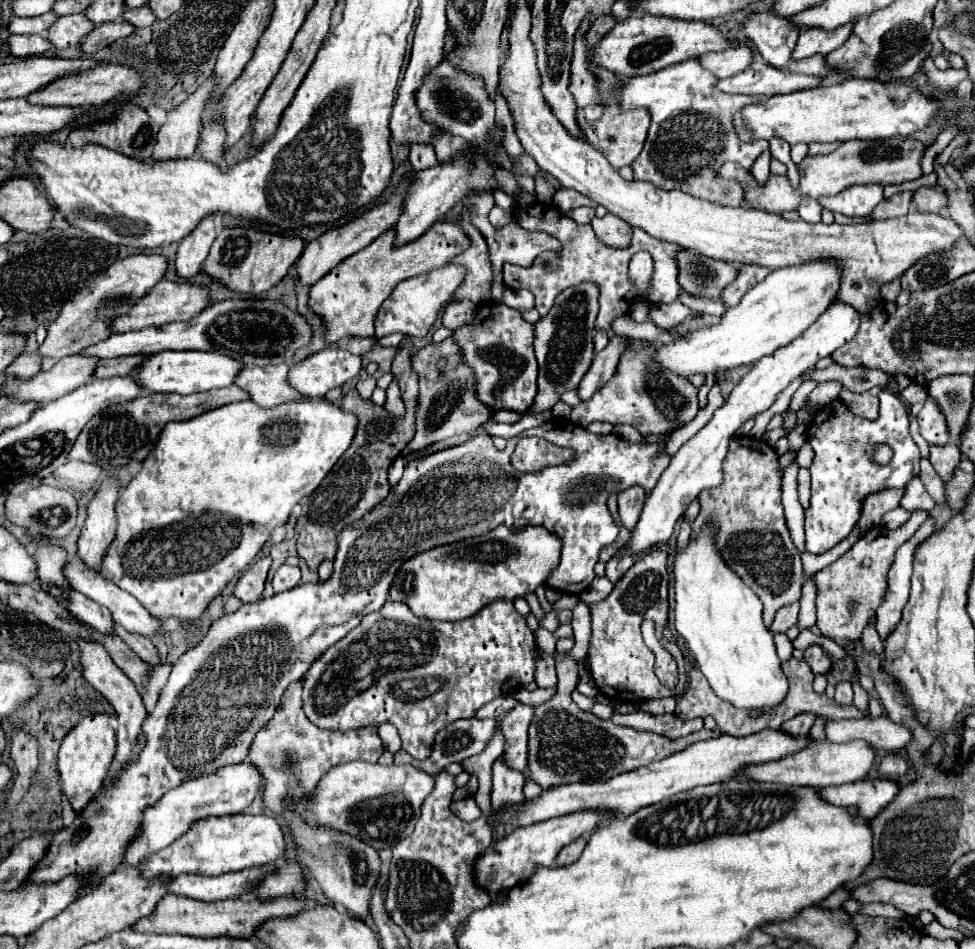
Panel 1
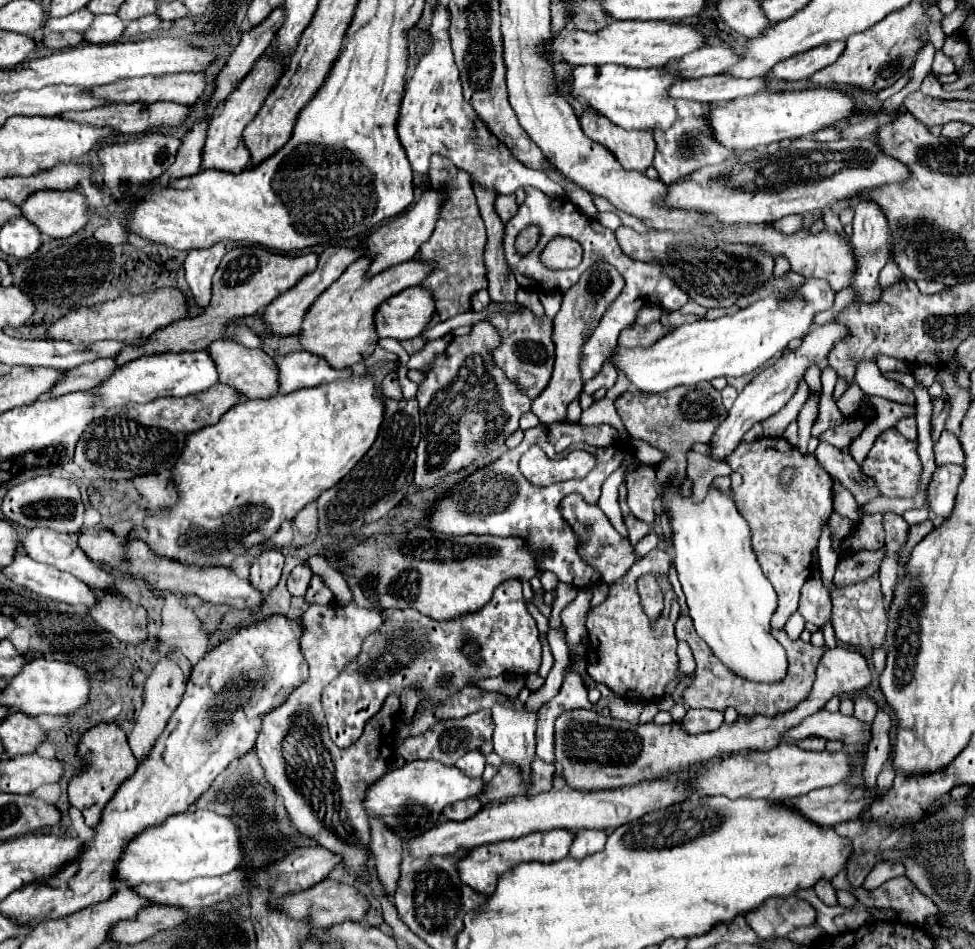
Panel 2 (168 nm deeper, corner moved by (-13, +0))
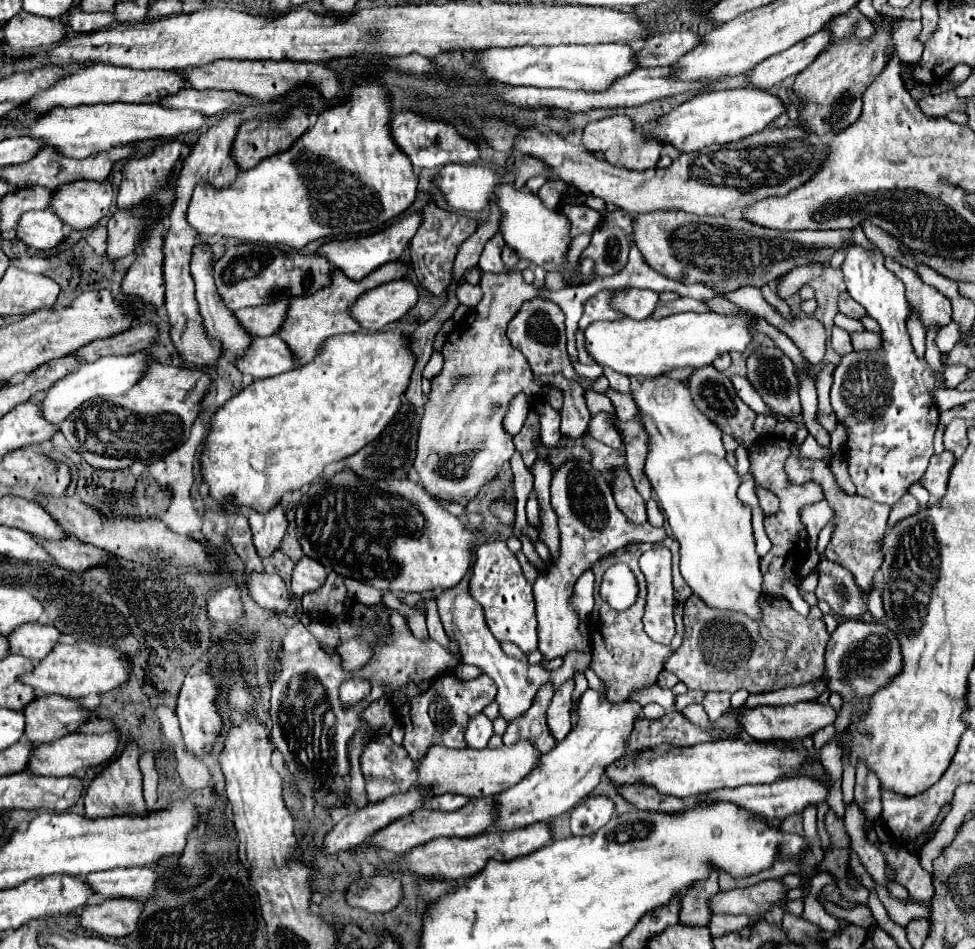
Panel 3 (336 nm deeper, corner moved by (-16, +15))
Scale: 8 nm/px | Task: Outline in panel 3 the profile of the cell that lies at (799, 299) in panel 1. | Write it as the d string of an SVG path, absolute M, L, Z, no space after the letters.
M676 313L664 319L616 319L616 321L596 321L584 329L586 351L588 355L602 367L610 367L616 373L628 377L658 377L660 373L668 373L676 367L704 367L712 365L712 361L730 351L744 351L752 343L750 335L750 317L748 315L720 315L720 313Z

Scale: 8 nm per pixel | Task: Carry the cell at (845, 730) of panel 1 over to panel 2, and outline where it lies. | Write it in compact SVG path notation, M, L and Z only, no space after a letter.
M815 712L805 718L797 728L785 734L785 740L797 742L801 738L821 736L825 740L841 740L843 744L859 744L867 746L871 740L871 726L857 720L855 716L845 716L841 712Z

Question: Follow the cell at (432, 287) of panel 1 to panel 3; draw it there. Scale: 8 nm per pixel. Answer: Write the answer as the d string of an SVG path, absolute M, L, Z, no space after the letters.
M408 279L384 283L356 299L350 305L350 317L370 331L380 331L392 321L404 317L418 301L418 289Z

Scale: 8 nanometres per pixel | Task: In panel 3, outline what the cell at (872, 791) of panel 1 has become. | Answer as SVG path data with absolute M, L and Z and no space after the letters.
M788 777L788 779L780 779L774 783L764 783L764 785L742 785L736 789L720 789L716 793L708 793L708 795L700 795L698 803L716 803L716 801L732 801L736 805L740 805L742 809L746 809L748 813L756 815L756 817L766 817L768 821L780 823L784 817L792 815L792 813L800 813L808 803L820 803L826 799L826 785L820 781L814 781L810 777Z

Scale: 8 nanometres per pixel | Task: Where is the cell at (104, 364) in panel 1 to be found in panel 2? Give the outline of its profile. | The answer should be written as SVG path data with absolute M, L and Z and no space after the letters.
M95 360L89 364L81 364L67 372L65 380L61 380L53 388L53 394L61 396L67 392L75 392L75 390L93 390L101 386L117 368L119 366L115 360Z

